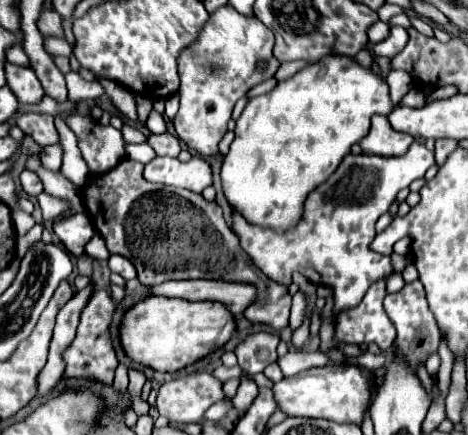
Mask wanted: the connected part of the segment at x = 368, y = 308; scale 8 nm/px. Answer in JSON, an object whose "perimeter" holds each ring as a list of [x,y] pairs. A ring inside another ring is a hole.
{"perimeter":[[[385,279],[373,283],[359,307],[347,309],[337,317],[335,339],[345,343],[376,343],[387,351],[396,337],[396,329],[383,309]]]}

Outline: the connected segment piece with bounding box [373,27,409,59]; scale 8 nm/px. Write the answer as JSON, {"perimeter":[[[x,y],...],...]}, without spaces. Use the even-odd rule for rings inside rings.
{"perimeter":[[[391,27],[391,35],[385,41],[377,43],[373,47],[373,51],[375,51],[377,57],[391,59],[391,57],[395,57],[407,45],[407,39],[409,37],[407,37],[407,31],[403,27]]]}

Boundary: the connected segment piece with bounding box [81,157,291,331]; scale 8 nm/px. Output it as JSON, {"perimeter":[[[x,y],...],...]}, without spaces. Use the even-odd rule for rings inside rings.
{"perimeter":[[[123,157],[113,169],[101,175],[89,175],[81,187],[85,211],[91,215],[95,229],[105,239],[111,255],[131,259],[141,285],[155,287],[171,279],[221,279],[247,281],[259,287],[259,299],[245,311],[251,323],[267,325],[281,331],[289,325],[291,293],[269,277],[261,277],[253,259],[241,249],[237,235],[227,227],[221,207],[203,195],[179,189],[157,187],[145,181],[143,163]],[[259,303],[279,303],[279,311],[265,311]]]}

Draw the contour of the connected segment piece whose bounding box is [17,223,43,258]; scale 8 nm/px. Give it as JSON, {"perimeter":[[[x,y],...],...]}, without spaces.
{"perimeter":[[[37,223],[26,235],[17,238],[17,256],[19,258],[23,258],[26,252],[41,239],[42,232],[43,226]]]}

